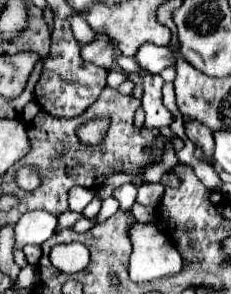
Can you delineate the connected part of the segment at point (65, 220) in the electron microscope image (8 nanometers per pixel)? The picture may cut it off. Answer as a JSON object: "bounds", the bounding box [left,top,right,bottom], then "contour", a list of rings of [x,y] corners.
{"bounds":[57,210,81,232],"contour":[[[65,210],[63,214],[59,214],[59,216],[57,216],[57,232],[65,230],[65,228],[71,228],[79,218],[81,218],[81,214],[79,214],[79,212]]]}

